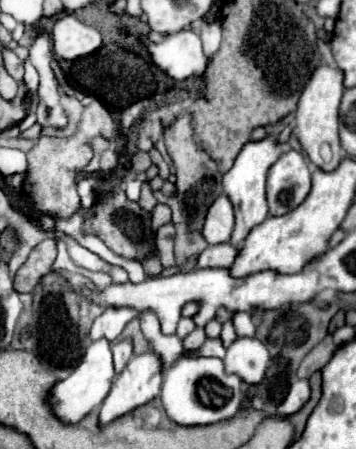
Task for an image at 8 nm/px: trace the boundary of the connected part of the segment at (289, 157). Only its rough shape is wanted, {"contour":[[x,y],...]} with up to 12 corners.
{"contour":[[286,150],[268,170],[272,216],[282,216],[310,192],[302,152]]}

